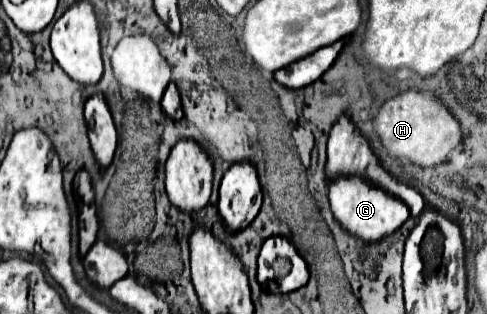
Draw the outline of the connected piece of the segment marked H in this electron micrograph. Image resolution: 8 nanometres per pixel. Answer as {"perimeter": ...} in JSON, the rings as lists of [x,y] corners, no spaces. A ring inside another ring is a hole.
{"perimeter":[[[408,89],[388,99],[374,117],[374,129],[382,137],[382,143],[390,155],[410,159],[420,167],[432,167],[442,163],[448,153],[462,143],[460,123],[432,91]]]}

